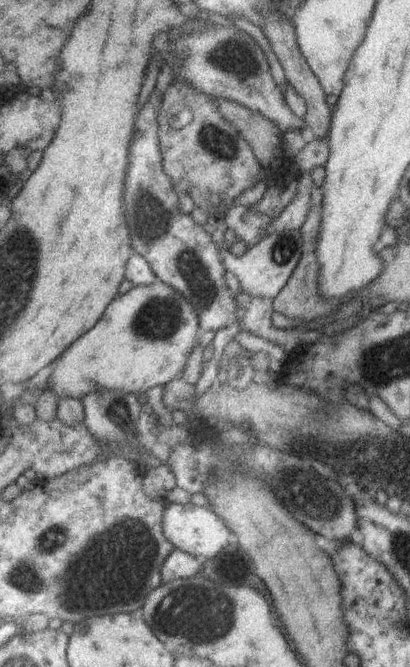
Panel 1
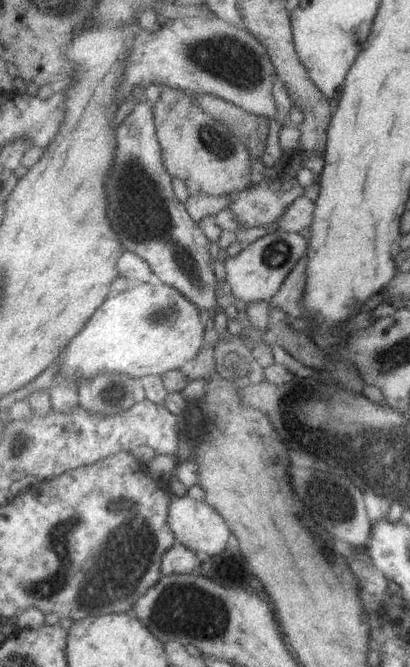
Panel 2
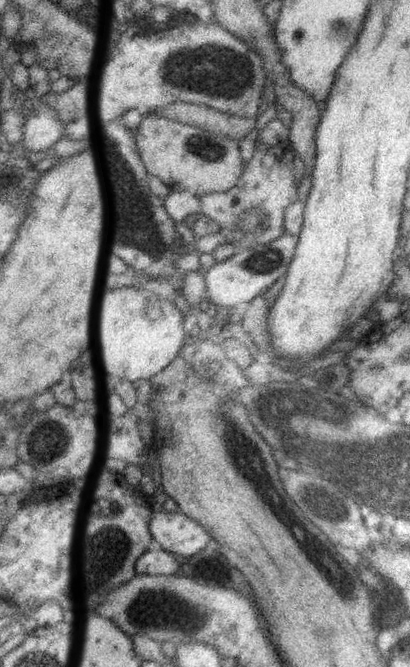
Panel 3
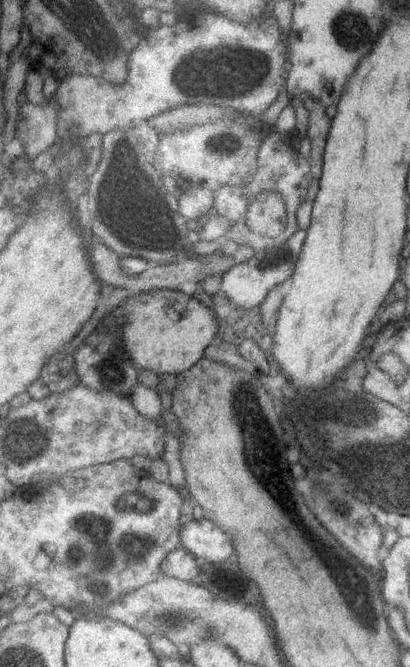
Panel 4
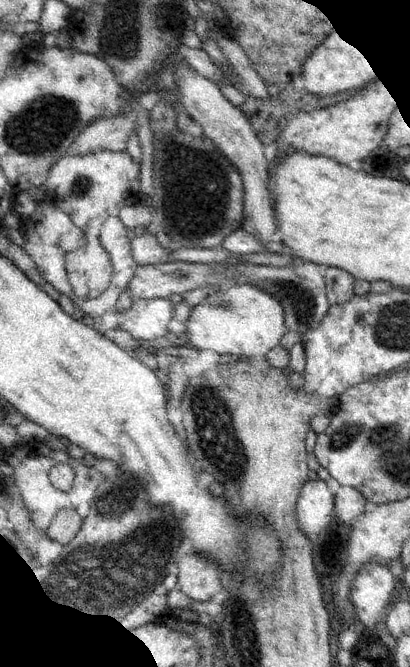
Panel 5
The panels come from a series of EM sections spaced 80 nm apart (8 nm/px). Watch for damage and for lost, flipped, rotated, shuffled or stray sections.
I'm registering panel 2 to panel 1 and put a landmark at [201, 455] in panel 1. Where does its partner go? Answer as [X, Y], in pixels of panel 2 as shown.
[206, 447]

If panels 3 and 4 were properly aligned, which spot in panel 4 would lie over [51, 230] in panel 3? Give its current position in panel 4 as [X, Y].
[34, 239]

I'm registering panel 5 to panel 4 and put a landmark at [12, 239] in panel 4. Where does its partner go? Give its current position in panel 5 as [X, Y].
[306, 147]

